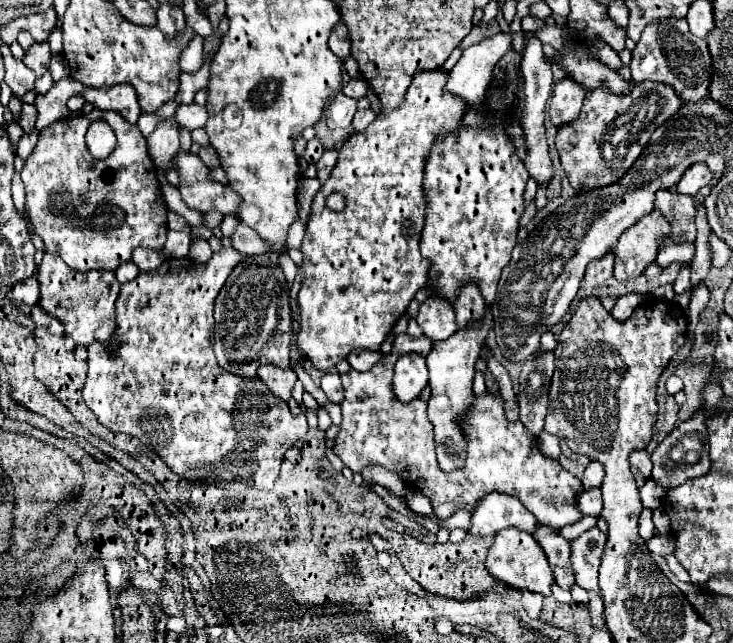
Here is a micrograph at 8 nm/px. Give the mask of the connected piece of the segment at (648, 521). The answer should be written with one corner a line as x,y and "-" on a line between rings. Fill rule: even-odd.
644,510
640,516
640,536
644,540
650,540
654,532
654,524
652,524
652,510

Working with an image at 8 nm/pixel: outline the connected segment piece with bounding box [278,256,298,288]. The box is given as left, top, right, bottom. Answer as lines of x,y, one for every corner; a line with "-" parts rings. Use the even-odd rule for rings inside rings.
280,256
278,262
280,262
280,268
284,270
284,276
286,276
288,286
292,288
292,284
294,284
294,276
296,276
296,272
298,272
298,266
290,260
290,256

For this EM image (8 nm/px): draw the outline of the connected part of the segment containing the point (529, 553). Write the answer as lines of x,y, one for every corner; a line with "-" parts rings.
506,528
496,534
494,546
490,548
488,558
486,558
486,570
490,572
490,576
494,576
498,582
506,584
508,588
530,590
530,592
538,592
542,596
552,594
550,588
554,584
554,576
552,576
552,568
546,560
546,554
542,552
540,544
532,538
532,534
528,534
524,530

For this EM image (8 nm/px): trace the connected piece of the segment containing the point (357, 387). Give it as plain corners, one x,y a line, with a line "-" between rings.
398,334
394,344
392,344
392,352
388,356
382,356
382,360
368,372
356,372
350,370
346,374
342,374
342,386
344,386
344,400
340,404
342,408
342,426
340,426
340,434
334,440
334,454
344,462
344,466
348,466
352,472
362,472
362,468
366,468
368,464
380,464
390,472
398,472
406,482
414,484
424,496
428,496
432,500
432,508
434,514
440,520
446,520
450,516
454,516
456,510
468,510
470,514
476,510
478,502
490,494
490,492
500,492
500,494
508,494
518,498
524,508
528,508
540,524
546,524
554,530
566,526
566,524
574,524
578,520
582,520
582,512
578,510
578,492
582,492
582,482
572,476
570,472
566,472
556,460
546,458
540,450
538,450
538,442
534,442
534,434
526,432
526,428
522,428
522,422
510,422
504,416
504,400
500,394
492,394
486,392
482,396
474,398
474,404
470,408
470,412
466,414
466,418
462,420
466,438
468,438
468,460
466,460
466,468
458,470
458,472
438,472
438,462
434,456
434,432
432,432
432,424
426,416
426,402
424,400
412,400
410,404
398,404
398,400
394,400
394,392
390,388
392,384
392,372
394,372
394,360
398,360
398,356
402,354
410,354
410,352
418,352
428,356
428,352
432,350
432,340
428,336
420,336
420,338
412,338
408,334

